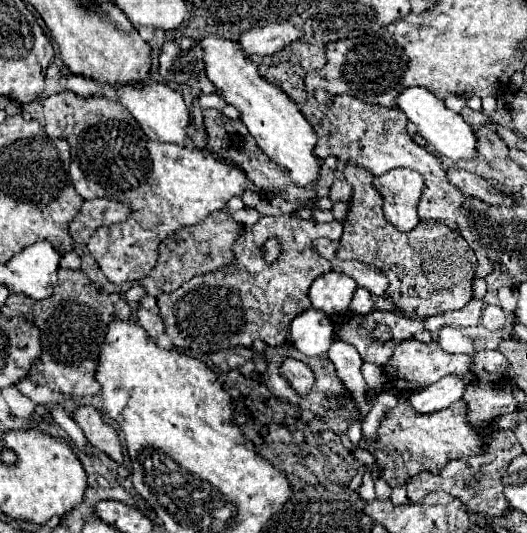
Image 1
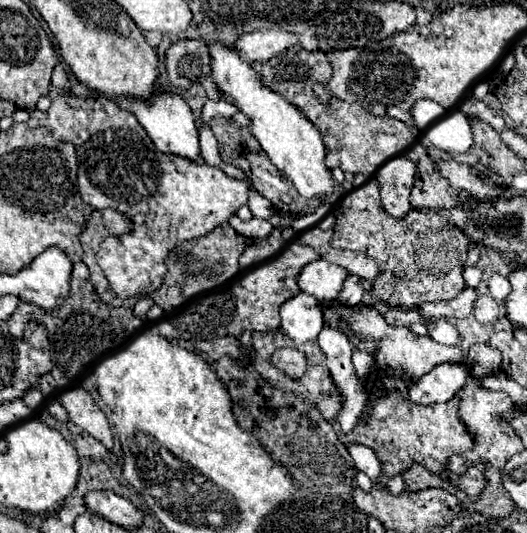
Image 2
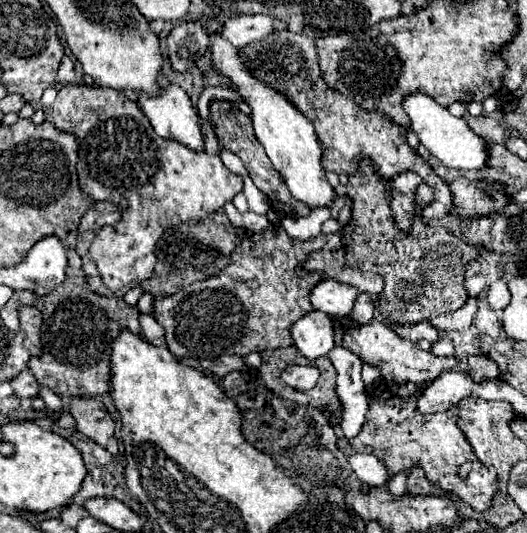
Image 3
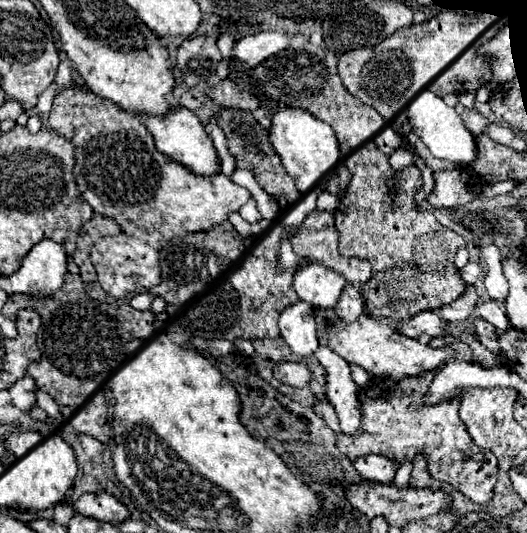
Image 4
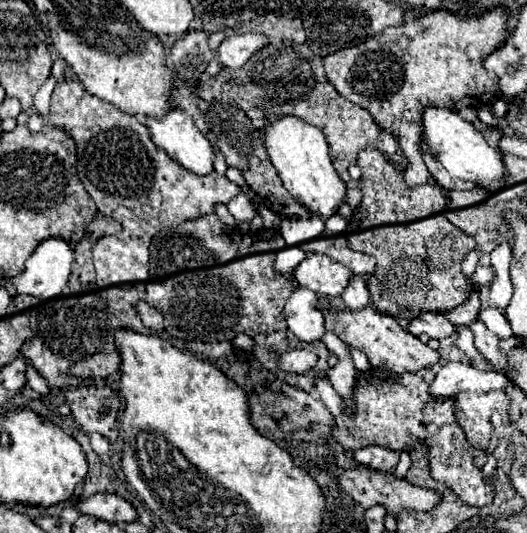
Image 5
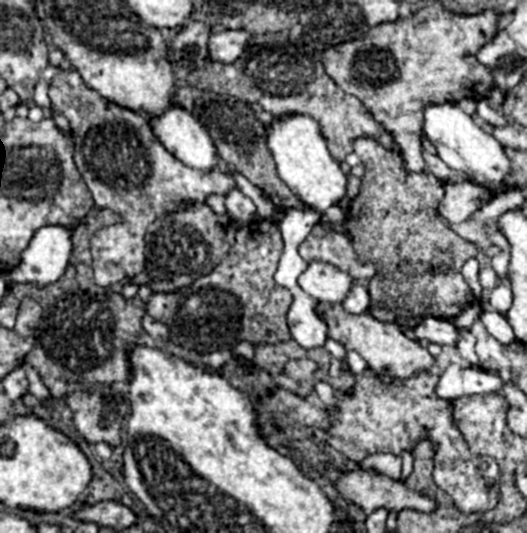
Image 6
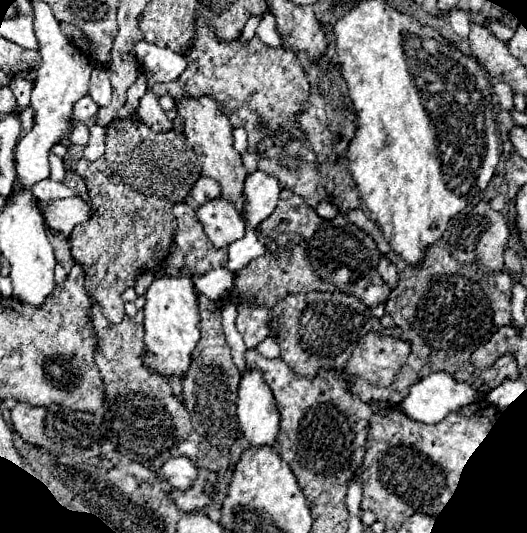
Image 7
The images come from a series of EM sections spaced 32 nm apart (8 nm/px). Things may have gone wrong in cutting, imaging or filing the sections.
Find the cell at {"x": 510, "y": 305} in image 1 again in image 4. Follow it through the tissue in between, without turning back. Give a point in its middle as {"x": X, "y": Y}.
{"x": 496, "y": 285}

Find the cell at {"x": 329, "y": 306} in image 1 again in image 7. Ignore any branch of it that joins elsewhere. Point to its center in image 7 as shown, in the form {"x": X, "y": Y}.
{"x": 220, "y": 218}

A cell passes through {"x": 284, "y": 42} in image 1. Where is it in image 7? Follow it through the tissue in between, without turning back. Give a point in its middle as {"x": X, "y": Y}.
{"x": 179, "y": 471}

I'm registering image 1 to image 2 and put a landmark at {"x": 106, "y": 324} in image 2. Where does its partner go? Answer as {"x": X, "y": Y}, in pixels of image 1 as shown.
{"x": 95, "y": 310}

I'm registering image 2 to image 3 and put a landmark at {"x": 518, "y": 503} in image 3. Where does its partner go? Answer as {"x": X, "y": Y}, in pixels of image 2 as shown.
{"x": 515, "y": 496}

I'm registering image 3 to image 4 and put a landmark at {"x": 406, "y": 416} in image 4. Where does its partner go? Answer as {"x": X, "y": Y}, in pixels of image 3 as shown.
{"x": 405, "y": 420}

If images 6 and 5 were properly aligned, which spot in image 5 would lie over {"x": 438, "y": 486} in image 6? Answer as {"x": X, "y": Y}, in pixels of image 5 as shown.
{"x": 436, "y": 481}

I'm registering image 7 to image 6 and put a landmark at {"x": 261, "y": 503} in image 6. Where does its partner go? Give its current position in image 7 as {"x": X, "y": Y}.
{"x": 396, "y": 71}

